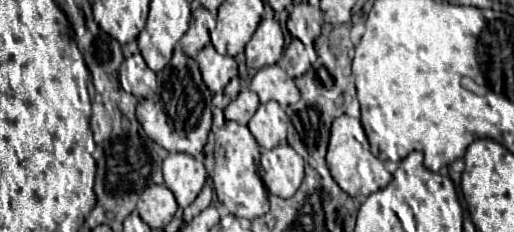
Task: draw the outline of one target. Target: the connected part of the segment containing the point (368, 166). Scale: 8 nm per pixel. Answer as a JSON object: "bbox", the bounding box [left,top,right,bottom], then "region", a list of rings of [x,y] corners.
{"bbox":[326,115,392,197],"region":[[[348,115],[334,119],[332,133],[330,133],[330,145],[328,145],[326,154],[326,163],[334,181],[352,197],[370,195],[370,193],[386,187],[392,179],[392,175],[384,167],[384,163],[370,153],[370,145],[366,141],[366,137],[364,139],[360,137],[362,131],[364,131],[362,125],[358,125],[358,135],[356,135],[356,127]]]}

